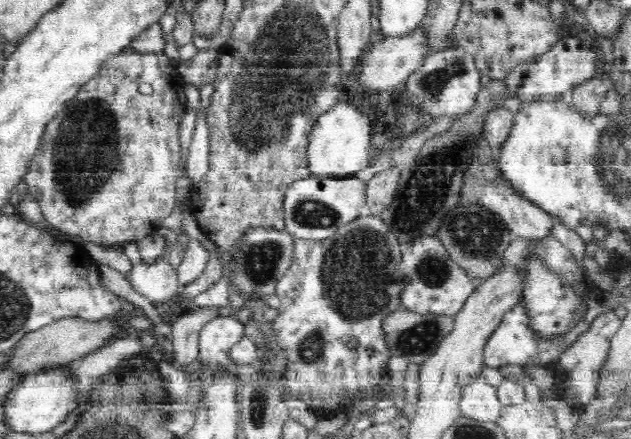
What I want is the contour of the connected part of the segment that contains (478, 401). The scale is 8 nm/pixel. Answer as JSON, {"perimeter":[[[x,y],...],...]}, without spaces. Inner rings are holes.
{"perimeter":[[[482,375],[469,382],[461,394],[461,413],[473,420],[494,422],[501,415],[503,407],[497,388],[491,386]]]}

